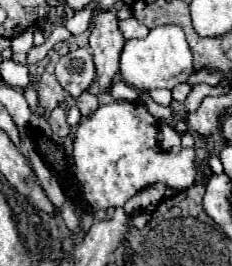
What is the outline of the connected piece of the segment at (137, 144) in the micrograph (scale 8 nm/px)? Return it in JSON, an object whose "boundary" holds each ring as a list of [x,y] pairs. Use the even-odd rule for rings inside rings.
{"boundary":[[[115,100],[105,106],[99,106],[93,116],[79,122],[77,132],[75,132],[75,144],[73,144],[75,174],[77,174],[79,182],[83,182],[85,198],[95,210],[119,208],[131,196],[139,194],[141,190],[145,190],[157,182],[163,182],[173,190],[187,190],[189,186],[193,186],[193,182],[197,180],[197,170],[193,166],[193,162],[195,162],[194,148],[183,148],[179,154],[165,152],[157,142],[157,132],[159,132],[157,120],[149,114],[149,110],[143,102]]]}

